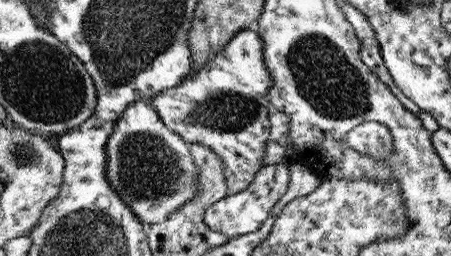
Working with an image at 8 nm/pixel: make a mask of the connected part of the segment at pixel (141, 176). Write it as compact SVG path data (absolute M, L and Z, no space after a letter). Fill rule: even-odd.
M134 102L125 109L106 143L106 154L109 164L106 178L109 179L109 184L120 194L133 213L141 218L142 224L166 221L175 209L182 207L197 194L198 171L189 146L177 133L170 131L148 102Z

